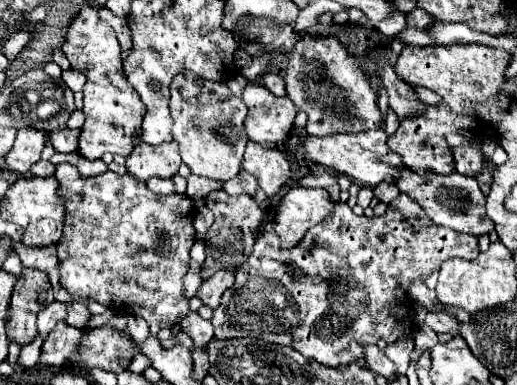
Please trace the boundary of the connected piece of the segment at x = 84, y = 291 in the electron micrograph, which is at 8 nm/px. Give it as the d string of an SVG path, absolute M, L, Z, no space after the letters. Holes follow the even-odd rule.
M70 163L56 165L56 175L60 183L58 193L66 197L66 217L64 217L64 233L58 241L58 259L60 259L60 285L72 295L74 301L90 305L92 301L108 305L118 303L110 297L128 297L118 303L120 309L128 315L136 315L146 319L152 331L163 328L173 329L178 325L181 331L186 331L194 343L204 347L210 339L214 339L214 329L210 321L204 321L198 313L190 313L188 301L182 295L182 277L190 265L190 249L196 241L194 231L194 201L184 193L156 195L146 183L132 179L130 175L118 175L106 171L96 177L80 177L78 169ZM176 287L162 295L160 289Z

